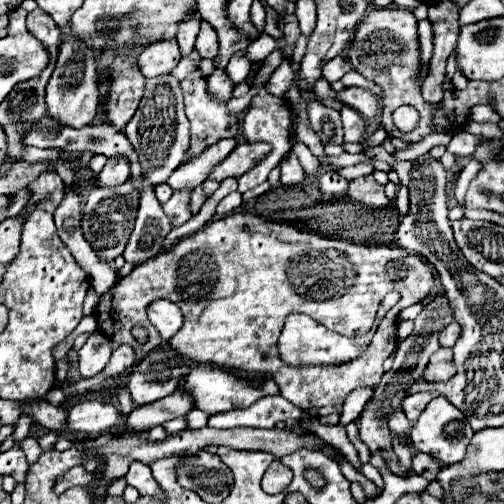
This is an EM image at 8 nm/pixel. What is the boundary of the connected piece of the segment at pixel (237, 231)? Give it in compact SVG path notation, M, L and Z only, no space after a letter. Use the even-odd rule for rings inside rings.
M239 212L207 224L199 232L181 238L171 250L151 258L141 266L135 266L129 276L119 278L117 284L99 298L95 318L99 332L107 336L107 340L111 342L111 350L119 348L121 344L129 344L135 350L135 360L139 362L143 360L143 356L147 356L147 352L159 346L157 330L151 326L147 318L147 306L157 298L167 298L181 306L181 312L185 312L185 324L171 340L173 350L177 350L181 356L201 364L211 362L221 368L269 374L271 378L275 378L277 386L281 388L281 394L289 402L293 402L307 414L313 412L313 416L327 416L333 408L341 410L343 400L353 388L379 384L384 374L383 362L397 348L395 316L399 314L401 304L389 310L387 316L381 320L367 350L358 358L341 365L283 364L283 360L277 354L277 338L281 334L285 318L291 312L301 312L345 336L361 336L371 330L377 306L387 292L397 290L401 296L409 300L409 304L417 304L431 292L433 284L435 278L431 268L419 256L409 254L403 248L365 246L347 240L323 238L313 232L291 230L291 226L287 224L279 224L251 212ZM137 324L149 332L149 342L143 346L131 336L131 328Z

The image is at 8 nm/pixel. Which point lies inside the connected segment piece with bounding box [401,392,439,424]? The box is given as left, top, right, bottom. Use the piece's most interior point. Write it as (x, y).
(413, 405)

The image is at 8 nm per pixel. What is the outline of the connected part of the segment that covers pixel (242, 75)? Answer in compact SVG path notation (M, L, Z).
M239 50L239 54L235 52L227 64L227 74L229 78L239 84L241 80L245 80L249 76L249 72L253 70L253 62L247 58L247 50Z

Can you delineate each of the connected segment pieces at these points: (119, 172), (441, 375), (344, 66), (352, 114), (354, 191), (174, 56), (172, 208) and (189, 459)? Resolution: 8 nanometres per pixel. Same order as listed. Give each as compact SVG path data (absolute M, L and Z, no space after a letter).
M109 158L109 162L105 164L105 168L99 174L97 184L103 186L103 188L115 188L115 186L125 184L129 180L129 176L131 176L131 170L129 170L127 160L123 160L123 158Z
M439 348L425 372L423 372L423 380L427 382L447 382L451 376L455 376L455 366L453 366L453 350L451 348Z
M337 56L337 58L329 60L329 62L323 66L323 78L331 84L331 82L341 80L349 70L351 70L349 60L345 60L343 56Z
M343 106L339 110L341 120L343 120L343 130L345 130L345 140L347 142L361 142L365 136L365 120L349 106Z
M361 176L349 182L349 198L371 208L385 208L389 204L385 190L373 176Z
M177 40L153 42L139 56L141 72L143 72L145 78L155 78L159 74L169 74L177 66L179 60L181 60L181 50L179 50Z
M179 190L179 192L173 192L169 202L163 204L163 210L173 220L175 226L181 226L193 216L189 210L189 202L191 202L191 190Z
M203 450L195 456L181 456L177 482L187 490L197 492L205 502L221 502L231 492L233 476L217 454Z

